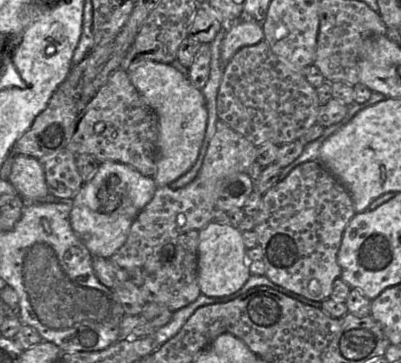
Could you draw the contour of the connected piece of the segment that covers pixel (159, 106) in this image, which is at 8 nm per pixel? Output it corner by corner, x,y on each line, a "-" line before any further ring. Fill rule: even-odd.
153,60
136,61
125,71
145,103
156,114
159,135
153,178
157,187
168,186
186,173
198,157
208,117
205,98
188,77
170,64

